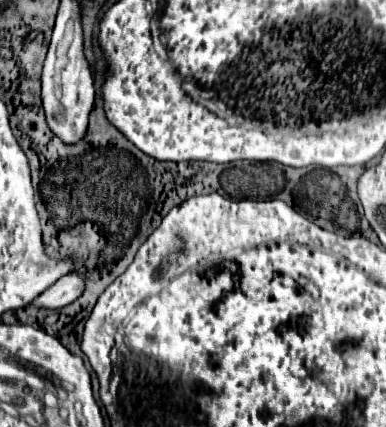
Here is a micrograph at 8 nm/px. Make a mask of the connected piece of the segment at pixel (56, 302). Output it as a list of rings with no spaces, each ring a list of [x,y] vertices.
[[[66,274],[58,282],[54,282],[50,288],[46,288],[40,296],[32,300],[32,306],[36,308],[64,308],[70,302],[74,302],[84,290],[84,280],[80,274]]]

